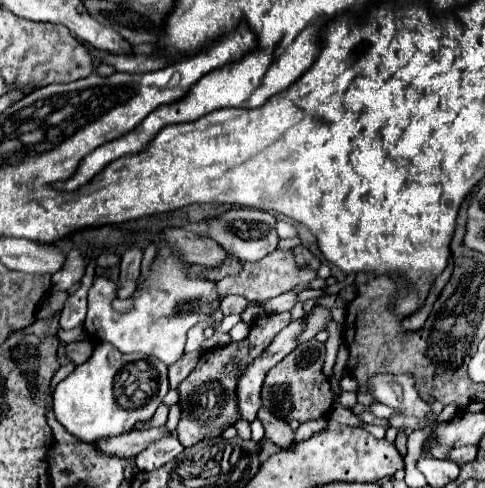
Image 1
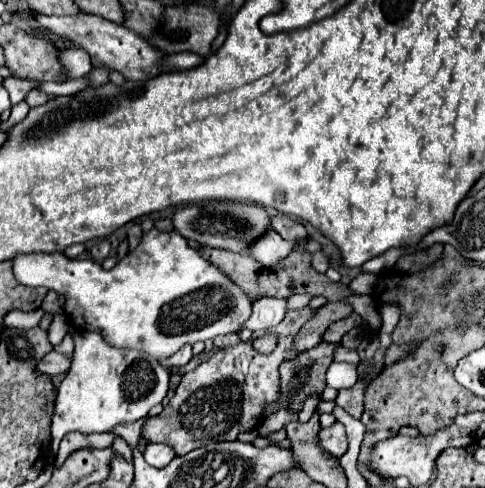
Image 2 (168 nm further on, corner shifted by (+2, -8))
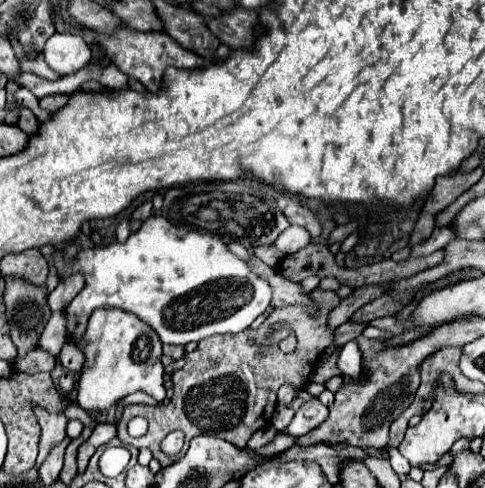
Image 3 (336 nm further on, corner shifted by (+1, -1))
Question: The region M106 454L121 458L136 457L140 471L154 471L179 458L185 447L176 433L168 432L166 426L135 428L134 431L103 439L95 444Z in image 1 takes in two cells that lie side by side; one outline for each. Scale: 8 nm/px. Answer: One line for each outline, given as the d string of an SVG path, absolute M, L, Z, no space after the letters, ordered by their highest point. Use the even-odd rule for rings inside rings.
M166 426L135 428L132 432L103 439L101 443L96 443L95 445L106 454L129 458L143 452L152 442L162 440L162 438L171 436L171 434Z
M176 433L157 440L148 445L143 452L137 454L135 463L140 471L154 471L179 458L185 447L180 443Z

